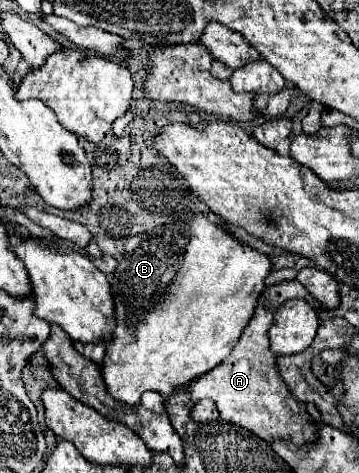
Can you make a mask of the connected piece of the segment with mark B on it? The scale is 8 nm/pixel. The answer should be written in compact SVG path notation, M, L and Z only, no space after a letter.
M196 215L190 221L160 225L148 233L130 237L124 257L112 273L116 331L114 339L106 345L102 367L102 379L108 393L126 405L140 405L140 395L144 391L156 391L168 397L176 389L190 385L194 379L214 369L238 343L254 313L254 301L264 289L268 273L270 259L264 253L240 243L230 233L224 233L204 215Z

